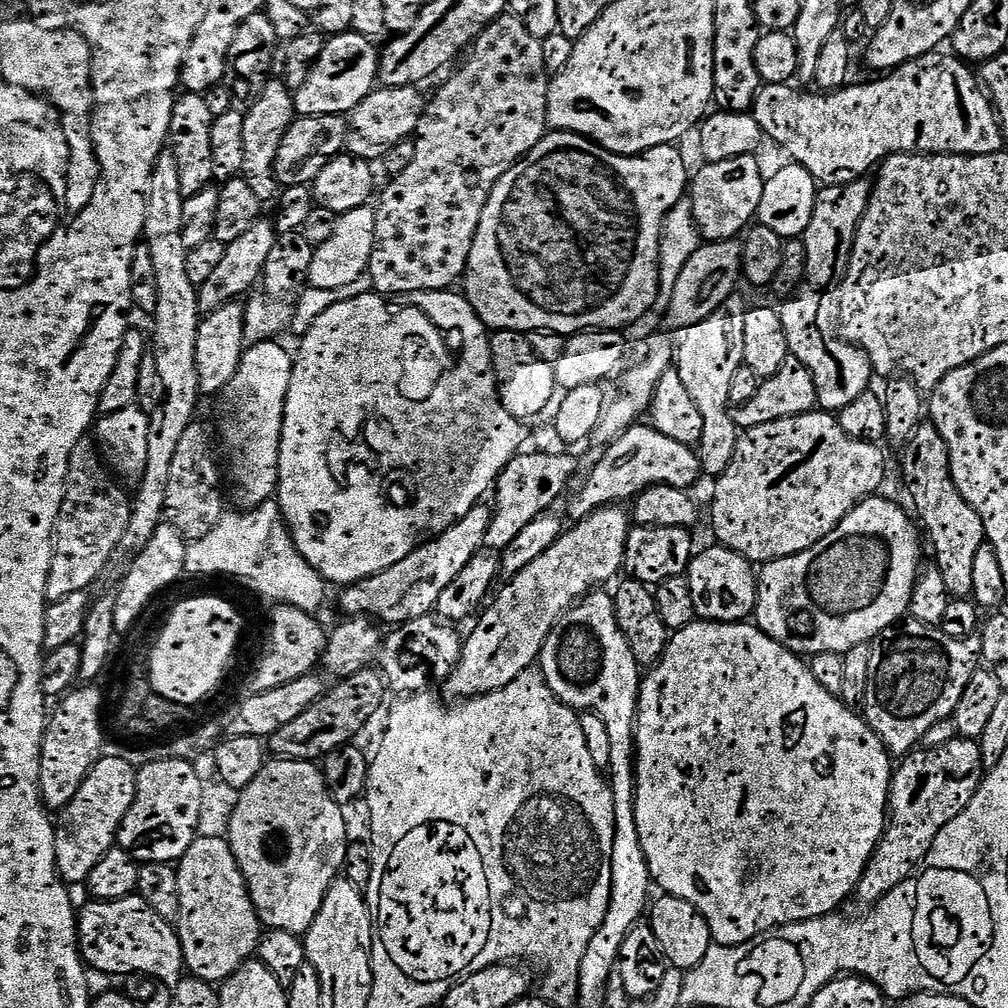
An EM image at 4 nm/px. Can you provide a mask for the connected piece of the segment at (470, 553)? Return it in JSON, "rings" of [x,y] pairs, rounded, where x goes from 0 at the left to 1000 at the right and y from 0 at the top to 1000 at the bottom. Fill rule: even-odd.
{"rings":[[[477,498],[467,504],[458,515],[445,522],[442,527],[422,535],[408,552],[391,558],[383,565],[364,571],[354,579],[340,584],[341,592],[337,599],[345,611],[363,611],[370,616],[382,615],[385,621],[401,619],[404,615],[418,614],[434,602],[438,585],[442,585],[452,575],[454,569],[467,558],[468,553],[477,547],[480,532],[487,516],[487,505]]]}

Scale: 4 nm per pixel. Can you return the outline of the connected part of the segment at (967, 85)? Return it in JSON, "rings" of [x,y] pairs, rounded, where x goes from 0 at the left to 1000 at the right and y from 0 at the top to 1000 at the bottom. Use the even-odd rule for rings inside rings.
{"rings":[[[930,50],[919,54],[910,60],[899,62],[893,67],[886,67],[884,71],[869,77],[866,83],[849,83],[838,85],[830,90],[822,90],[820,93],[811,93],[806,91],[793,91],[786,87],[785,82],[781,83],[758,83],[754,91],[750,94],[750,101],[746,104],[745,115],[752,121],[752,125],[757,129],[759,136],[770,143],[778,146],[778,151],[782,154],[781,158],[787,163],[794,163],[801,171],[810,178],[811,184],[824,185],[826,183],[845,183],[849,179],[856,179],[862,173],[861,170],[868,168],[870,164],[881,158],[882,155],[894,153],[939,153],[941,155],[977,155],[987,151],[997,150],[998,132],[992,127],[992,117],[988,114],[988,108],[969,72],[964,71],[959,63],[947,54],[936,56],[936,51]]]}

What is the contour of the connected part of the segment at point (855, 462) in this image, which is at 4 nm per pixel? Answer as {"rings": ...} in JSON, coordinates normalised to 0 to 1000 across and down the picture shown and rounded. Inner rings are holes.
{"rings":[[[807,407],[788,415],[776,415],[772,419],[760,419],[760,423],[748,423],[735,428],[730,433],[730,445],[724,454],[724,462],[720,462],[720,466],[709,477],[710,489],[706,492],[706,524],[714,535],[711,537],[725,548],[731,548],[733,552],[738,552],[747,558],[780,554],[808,542],[815,534],[819,534],[819,530],[823,530],[823,526],[827,526],[827,522],[831,522],[831,518],[835,518],[839,510],[843,510],[848,500],[874,487],[873,479],[877,476],[877,448],[873,443],[872,439],[860,440],[858,437],[843,435],[835,427],[832,416],[816,407]]]}

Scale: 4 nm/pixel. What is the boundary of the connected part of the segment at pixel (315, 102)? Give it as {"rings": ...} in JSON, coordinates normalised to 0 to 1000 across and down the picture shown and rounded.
{"rings":[[[351,31],[324,37],[319,54],[312,62],[304,81],[293,88],[292,111],[300,115],[335,115],[348,111],[375,83],[375,48],[363,36]]]}

